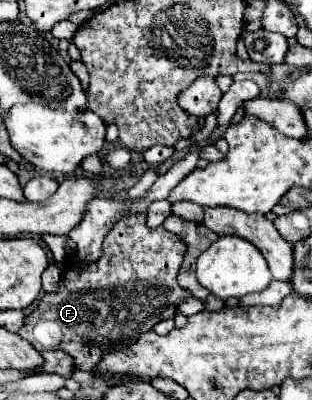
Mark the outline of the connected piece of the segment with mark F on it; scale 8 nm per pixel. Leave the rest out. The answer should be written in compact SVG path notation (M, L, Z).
M126 213L104 237L102 257L86 263L72 261L70 267L64 267L58 291L46 293L38 301L38 307L24 317L24 329L20 329L18 335L36 351L64 349L74 359L76 369L94 371L108 349L126 349L132 341L136 341L136 337L148 333L156 323L174 319L178 303L192 297L186 289L180 289L180 283L176 281L180 265L184 263L184 253L184 241L164 227L150 229L146 225L146 213Z

